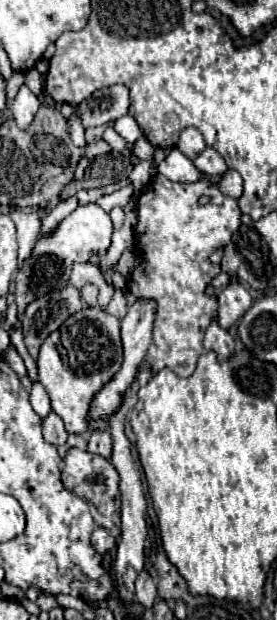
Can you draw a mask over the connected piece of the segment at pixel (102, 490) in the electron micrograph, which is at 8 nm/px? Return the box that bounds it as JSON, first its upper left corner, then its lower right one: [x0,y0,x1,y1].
[62,449,120,555]

